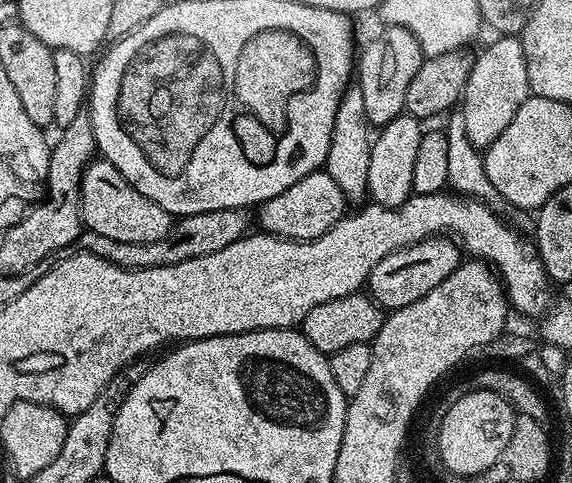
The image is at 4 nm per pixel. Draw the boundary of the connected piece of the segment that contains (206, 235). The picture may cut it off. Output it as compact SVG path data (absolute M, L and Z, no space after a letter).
M218 209L181 217L172 224L169 233L155 243L121 243L120 240L84 231L79 235L78 244L85 247L86 252L104 257L109 263L117 263L126 269L148 269L185 263L185 259L213 255L213 251L221 251L224 247L229 247L229 243L237 243L237 239L248 236L247 215L242 209Z

